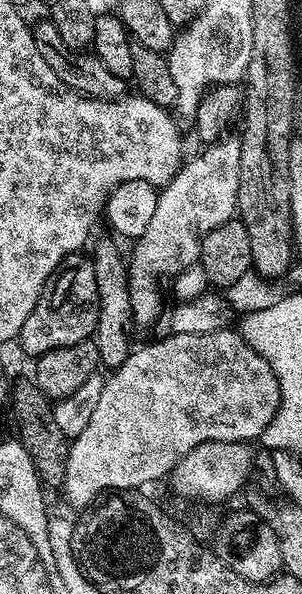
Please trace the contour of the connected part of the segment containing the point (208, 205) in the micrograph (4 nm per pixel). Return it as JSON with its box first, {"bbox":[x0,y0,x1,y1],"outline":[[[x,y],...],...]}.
{"bbox":[128,134,240,328],"outline":[[[226,134],[204,148],[202,155],[193,160],[182,162],[166,187],[160,188],[157,197],[157,208],[147,225],[147,229],[132,244],[133,259],[128,260],[129,290],[136,293],[133,300],[133,321],[138,328],[149,327],[162,314],[161,291],[157,288],[157,279],[153,275],[177,275],[189,266],[196,264],[201,257],[201,238],[211,229],[219,229],[226,221],[234,218],[237,210],[237,194],[239,193],[240,143],[236,134]]]}

